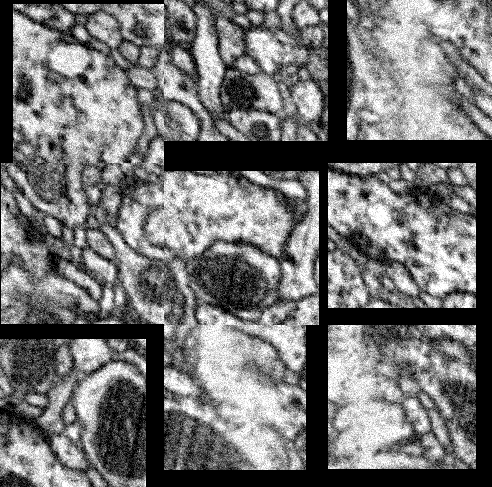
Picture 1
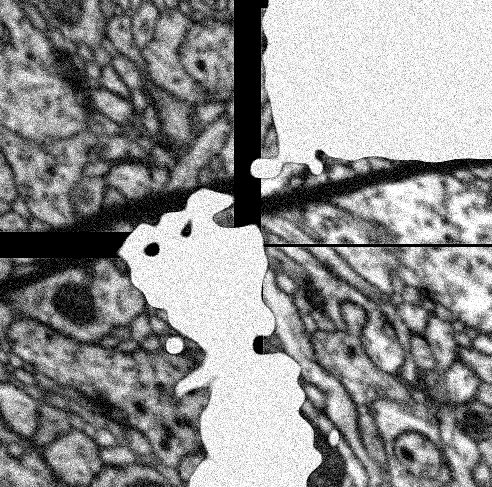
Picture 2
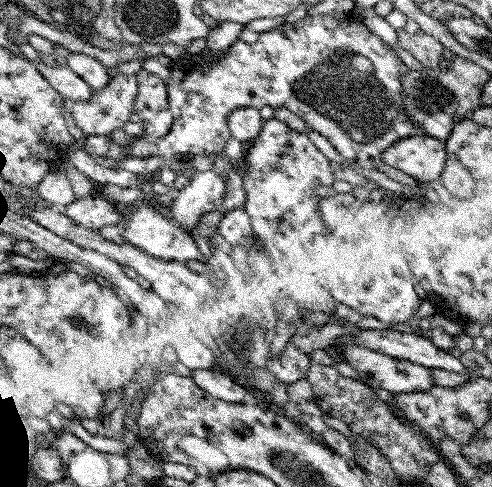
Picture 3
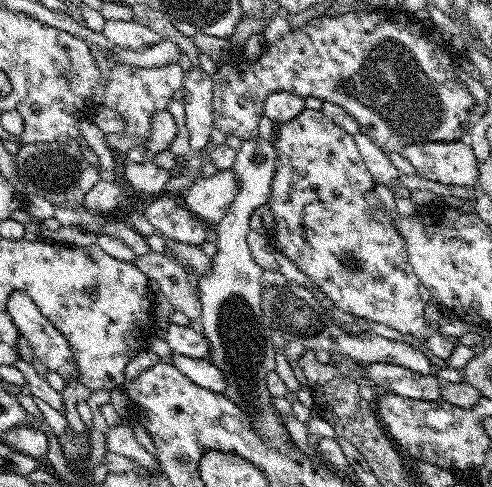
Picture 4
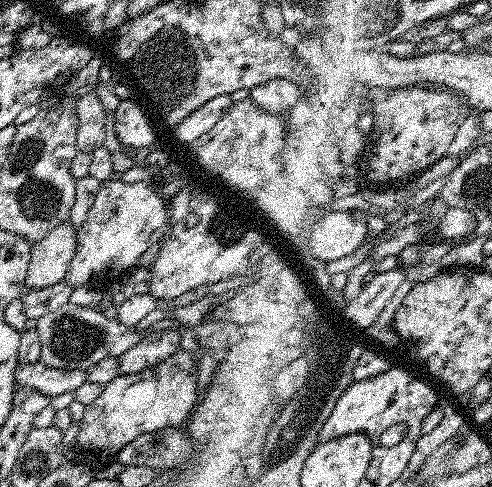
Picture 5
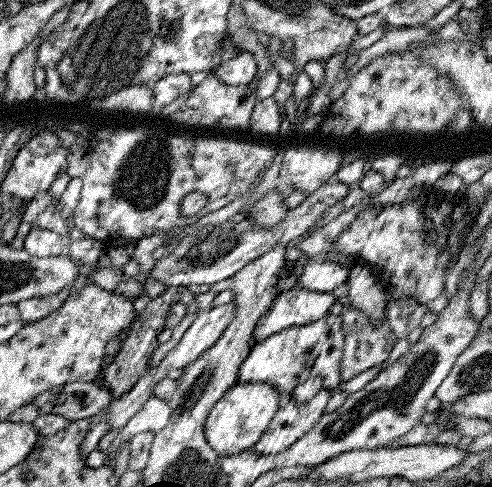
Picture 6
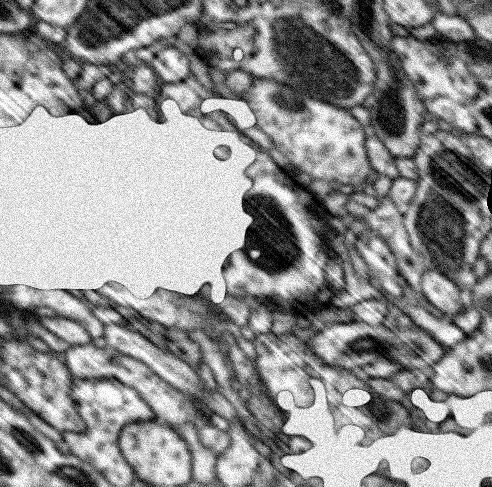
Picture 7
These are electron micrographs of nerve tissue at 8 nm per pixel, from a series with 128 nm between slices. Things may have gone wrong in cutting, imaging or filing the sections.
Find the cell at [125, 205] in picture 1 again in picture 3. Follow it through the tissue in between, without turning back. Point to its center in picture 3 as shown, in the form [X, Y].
[152, 104]

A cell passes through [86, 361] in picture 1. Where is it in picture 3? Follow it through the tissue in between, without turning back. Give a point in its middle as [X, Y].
[92, 212]

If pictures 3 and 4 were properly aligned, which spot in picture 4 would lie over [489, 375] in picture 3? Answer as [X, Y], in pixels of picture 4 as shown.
[486, 391]

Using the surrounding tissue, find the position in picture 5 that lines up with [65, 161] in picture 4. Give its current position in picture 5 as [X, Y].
[484, 182]

